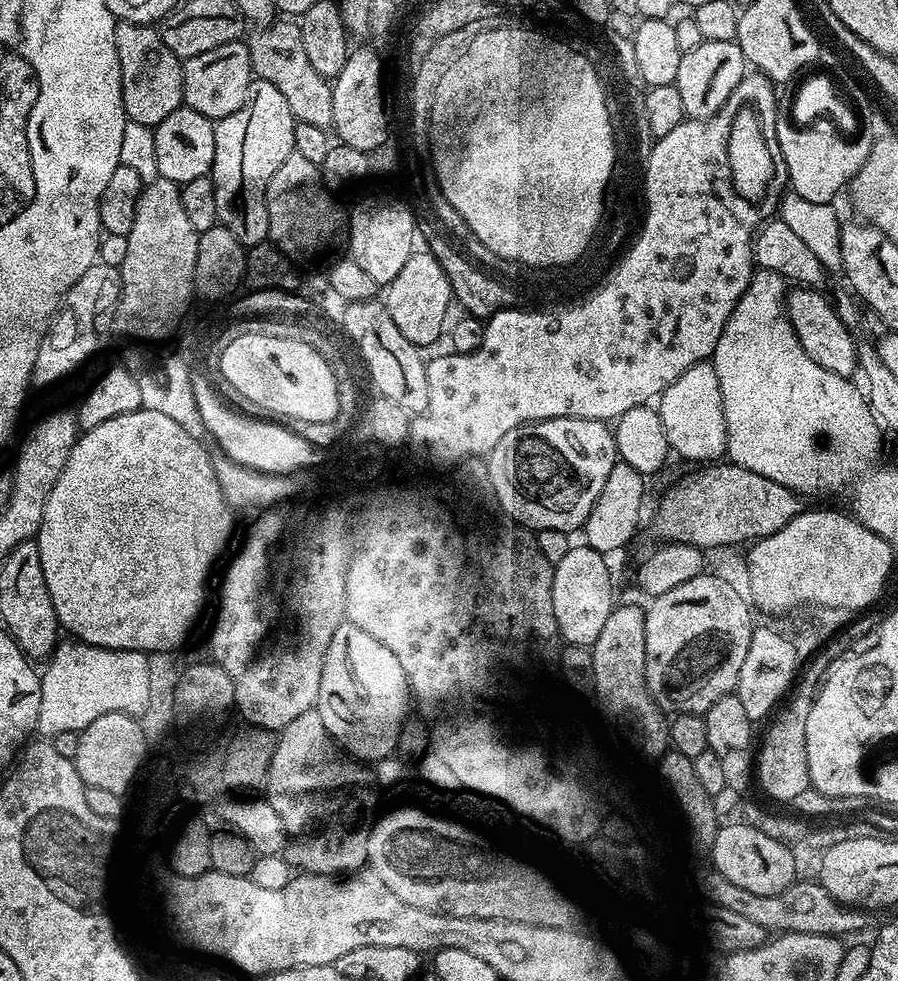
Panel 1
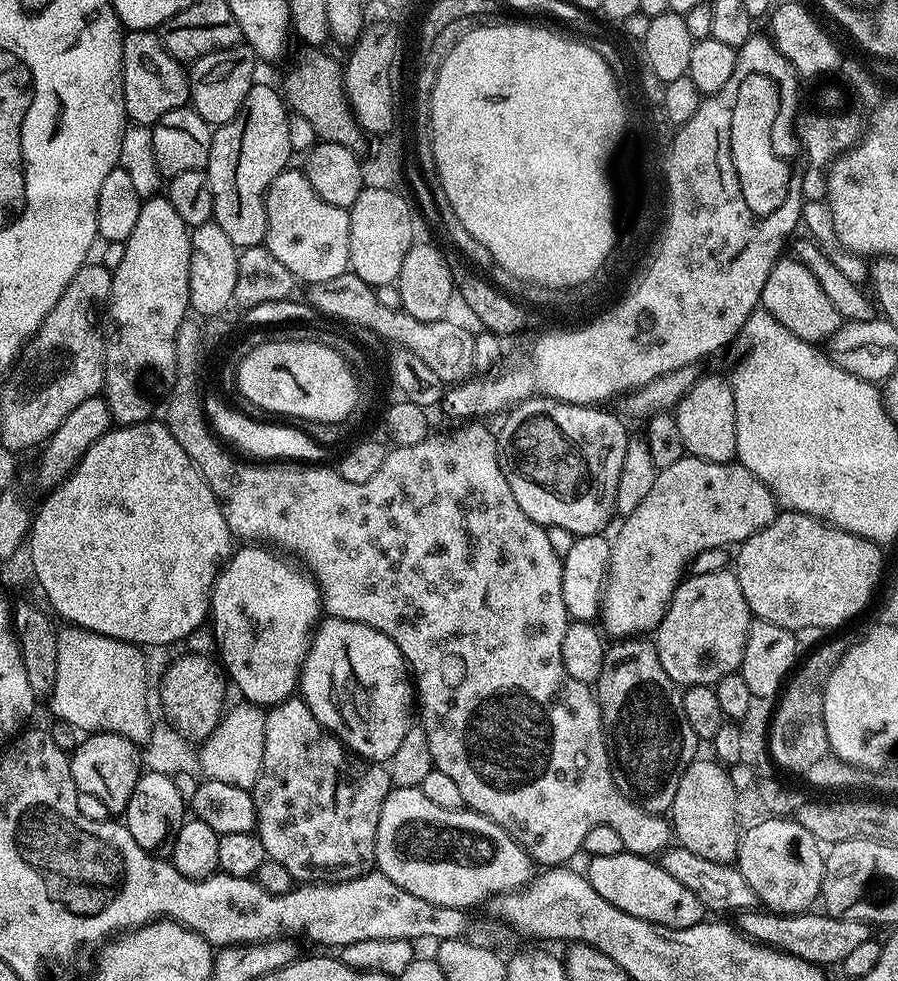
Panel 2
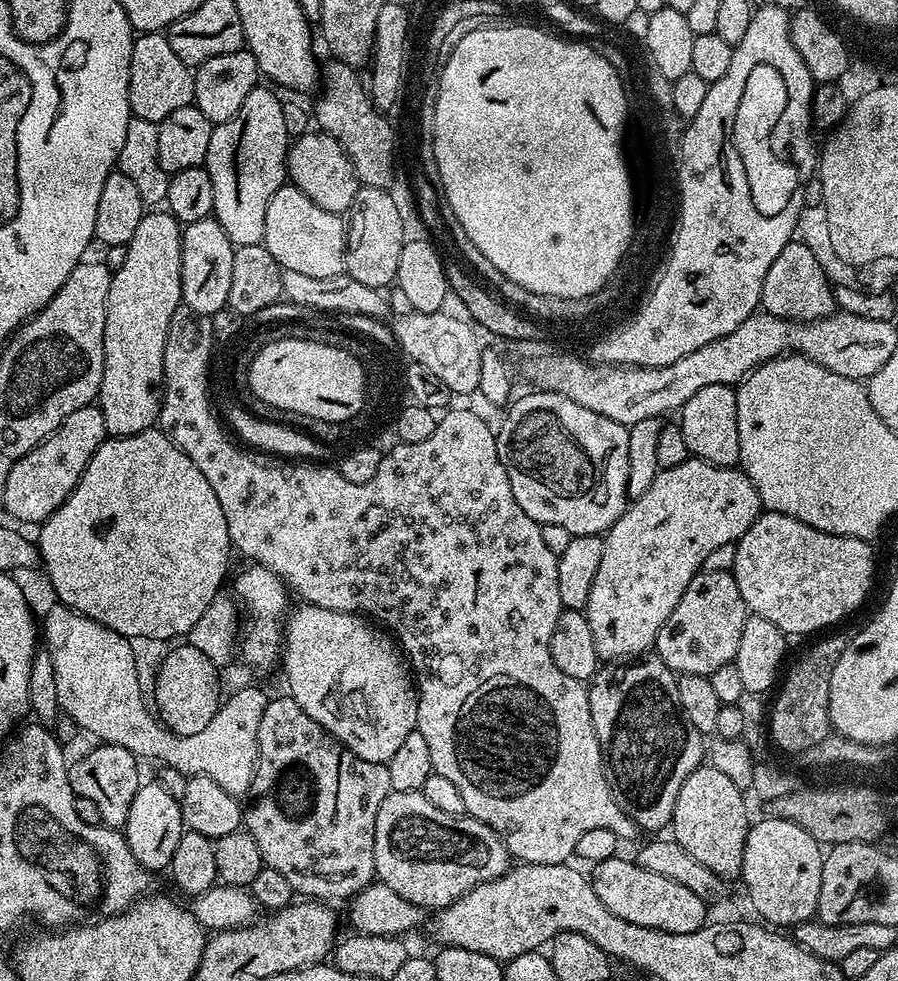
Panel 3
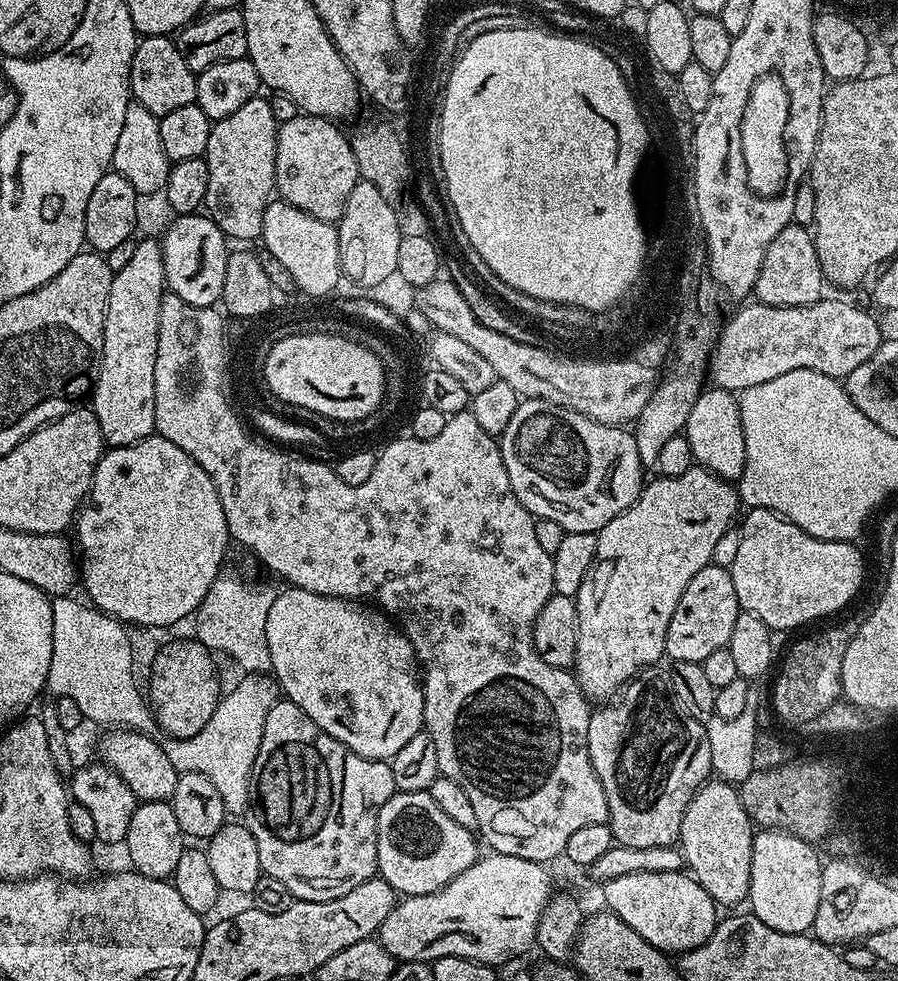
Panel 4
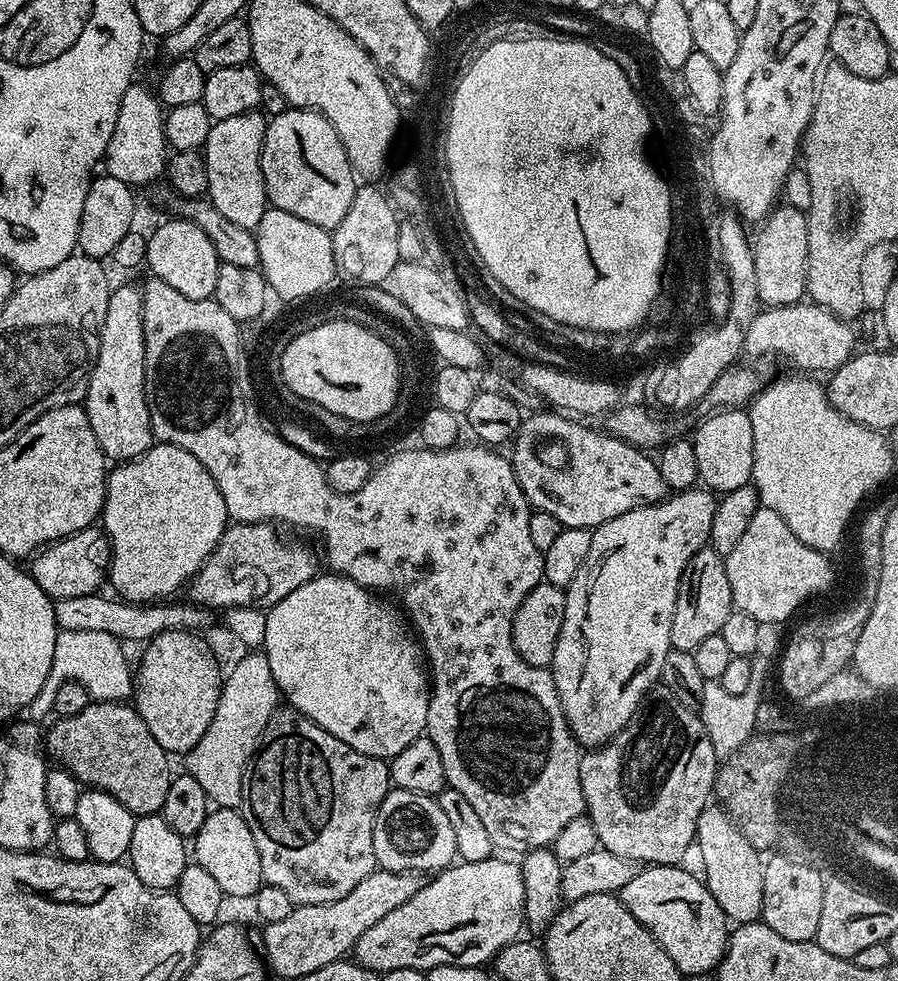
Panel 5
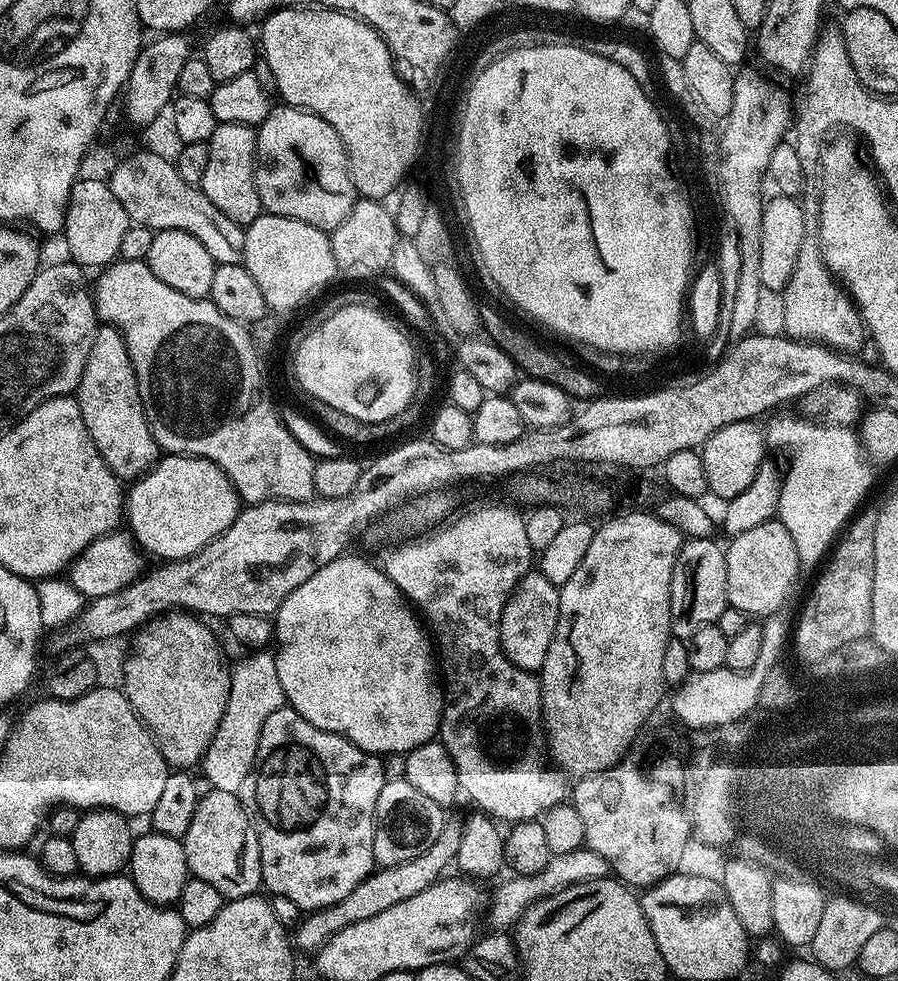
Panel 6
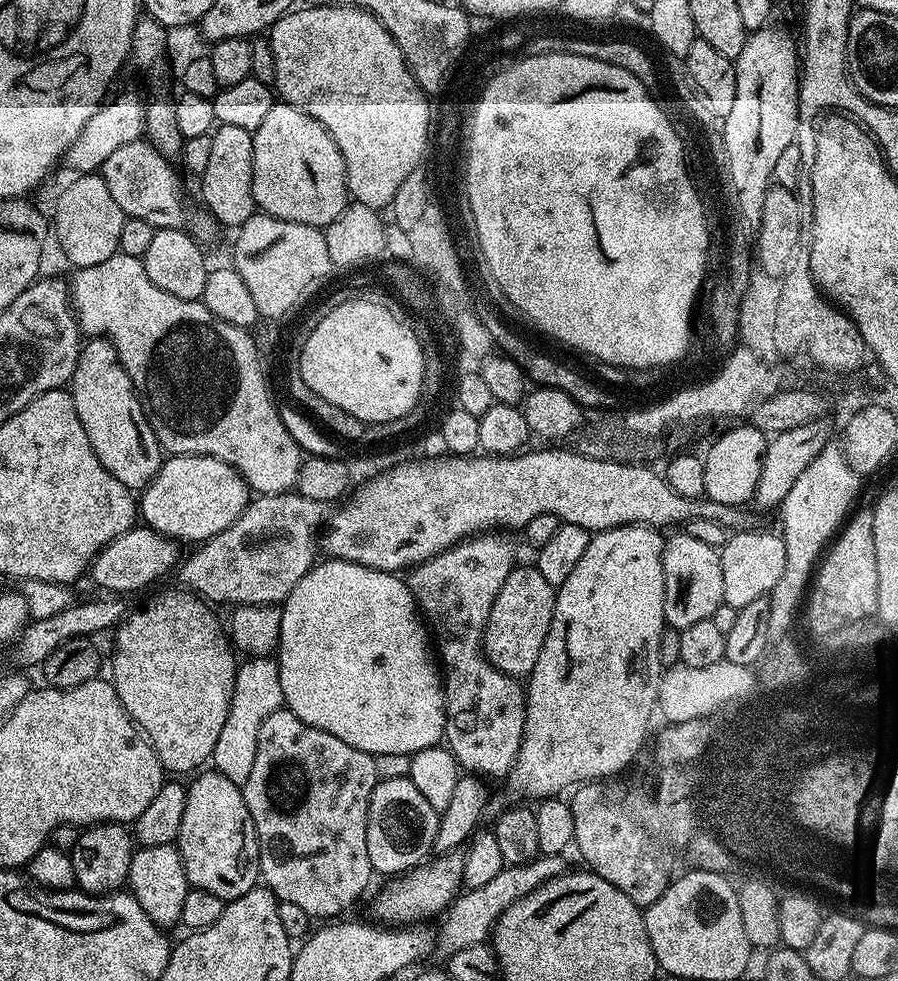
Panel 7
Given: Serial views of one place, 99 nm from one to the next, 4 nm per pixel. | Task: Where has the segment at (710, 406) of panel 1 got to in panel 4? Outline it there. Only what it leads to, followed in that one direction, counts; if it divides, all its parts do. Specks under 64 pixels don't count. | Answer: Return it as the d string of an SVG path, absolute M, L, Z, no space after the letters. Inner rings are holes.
M715 386L701 391L698 402L694 402L694 410L690 410L690 418L682 434L690 442L693 461L699 467L726 481L739 481L746 466L746 438L742 434L740 401L733 393Z

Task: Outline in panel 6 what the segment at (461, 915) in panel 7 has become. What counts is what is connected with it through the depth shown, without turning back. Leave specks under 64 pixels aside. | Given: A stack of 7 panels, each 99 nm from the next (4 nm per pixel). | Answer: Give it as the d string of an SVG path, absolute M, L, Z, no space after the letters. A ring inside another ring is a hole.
M588 847L570 850L570 854L553 856L546 862L542 870L538 870L536 876L513 875L512 880L500 884L496 888L496 898L490 904L490 916L492 912L491 927L496 930L508 930L520 923L520 918L530 906L534 906L539 900L550 898L562 890L566 890L575 884L590 882L591 880L603 880L609 875L610 869L606 858L602 854L594 854L594 850Z

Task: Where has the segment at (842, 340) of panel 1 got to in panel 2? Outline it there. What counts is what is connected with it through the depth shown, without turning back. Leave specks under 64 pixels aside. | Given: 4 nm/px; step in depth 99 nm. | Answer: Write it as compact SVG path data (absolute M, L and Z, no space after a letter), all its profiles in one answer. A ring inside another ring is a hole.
M781 258L770 270L770 278L766 278L766 286L762 286L762 298L760 303L790 334L802 338L807 344L817 346L831 341L835 333L840 329L842 318L838 310L834 310L834 302L826 298L822 286L818 286L818 278L802 266L794 258ZM788 259L788 260L787 260Z

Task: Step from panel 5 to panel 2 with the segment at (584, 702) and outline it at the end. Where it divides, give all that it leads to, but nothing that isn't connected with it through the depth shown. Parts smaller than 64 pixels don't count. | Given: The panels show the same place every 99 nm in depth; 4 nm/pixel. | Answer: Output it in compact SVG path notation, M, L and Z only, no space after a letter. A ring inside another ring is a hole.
M686 454L674 462L674 466L659 469L654 478L654 486L650 486L646 498L642 498L642 503L629 516L623 517L624 525L617 530L616 537L611 537L608 583L604 586L599 614L599 619L604 620L603 631L612 638L630 638L635 634L651 633L662 622L672 595L680 585L691 560L702 554L702 550L727 549L728 544L743 544L777 515L778 505L772 491L738 462L706 462Z

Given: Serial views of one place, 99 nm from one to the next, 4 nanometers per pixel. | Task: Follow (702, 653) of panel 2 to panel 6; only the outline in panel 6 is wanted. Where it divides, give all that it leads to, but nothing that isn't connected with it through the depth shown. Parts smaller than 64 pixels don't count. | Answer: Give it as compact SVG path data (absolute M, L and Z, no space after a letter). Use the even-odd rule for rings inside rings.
M685 539L680 545L680 553L674 566L670 582L670 618L675 639L687 642L702 626L710 626L719 621L722 610L730 605L726 594L725 549L715 544L715 539Z

